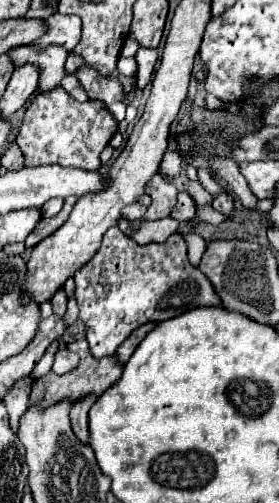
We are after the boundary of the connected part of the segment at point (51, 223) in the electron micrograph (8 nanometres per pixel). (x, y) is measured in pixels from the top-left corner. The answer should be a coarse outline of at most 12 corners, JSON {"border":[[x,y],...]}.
{"border":[[76,196],[64,200],[52,218],[42,218],[26,238],[26,248],[34,248],[68,220]]}

